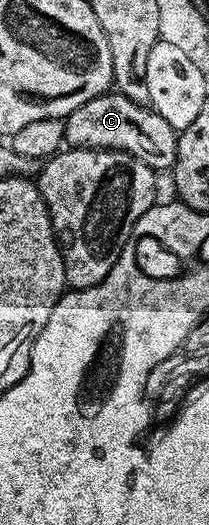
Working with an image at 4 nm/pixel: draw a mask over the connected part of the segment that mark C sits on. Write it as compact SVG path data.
M109 91L82 103L69 117L63 118L64 140L77 149L117 149L134 155L142 163L157 171L171 170L176 164L177 130L162 119L147 104L126 99L126 95Z

